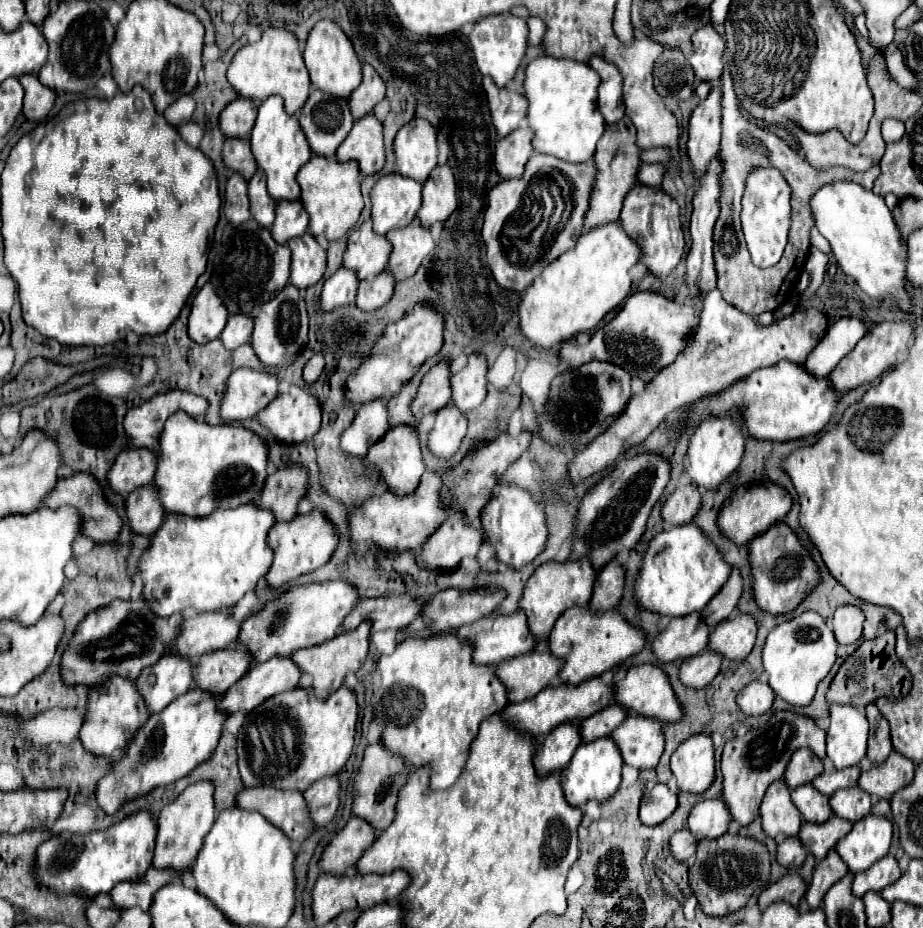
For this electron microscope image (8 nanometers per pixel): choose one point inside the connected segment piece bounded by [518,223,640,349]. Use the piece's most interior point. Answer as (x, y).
(579, 288)

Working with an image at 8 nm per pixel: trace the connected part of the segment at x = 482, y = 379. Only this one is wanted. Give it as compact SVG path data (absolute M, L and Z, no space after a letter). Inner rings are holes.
M476 353L468 357L468 365L450 377L452 405L462 413L476 409L486 397L486 359Z

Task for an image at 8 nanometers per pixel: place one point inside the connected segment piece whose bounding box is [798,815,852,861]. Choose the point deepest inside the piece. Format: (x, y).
(818, 839)

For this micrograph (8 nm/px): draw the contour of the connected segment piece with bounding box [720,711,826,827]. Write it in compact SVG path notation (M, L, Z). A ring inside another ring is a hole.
M778 711L770 717L770 721L758 729L750 729L744 737L734 737L724 745L720 769L722 769L722 799L732 815L742 827L752 823L758 817L760 801L772 781L782 779L784 769L792 757L792 753L800 747L808 747L820 759L826 757L826 733L816 727L810 717Z

